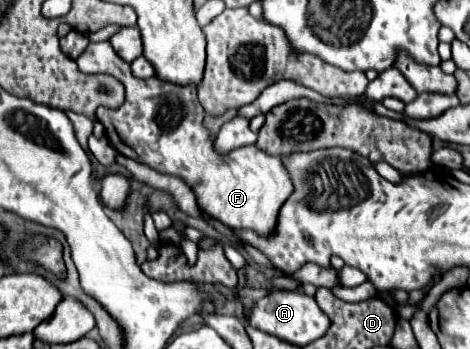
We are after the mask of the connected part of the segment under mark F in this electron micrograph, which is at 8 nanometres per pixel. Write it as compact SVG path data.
M109 41L89 43L77 65L83 73L109 73L125 85L127 95L119 109L97 109L97 117L103 121L107 139L117 153L133 157L159 173L181 177L197 193L201 207L227 227L273 235L277 211L281 211L281 203L293 193L293 179L279 157L271 157L255 145L239 147L225 157L217 155L213 139L203 127L205 111L197 99L197 91L193 87L165 83L157 77L135 79L129 63L115 55Z

